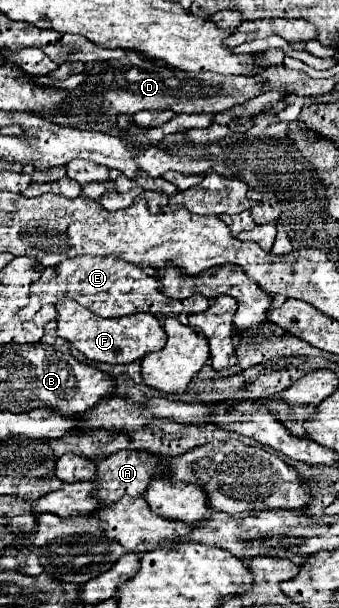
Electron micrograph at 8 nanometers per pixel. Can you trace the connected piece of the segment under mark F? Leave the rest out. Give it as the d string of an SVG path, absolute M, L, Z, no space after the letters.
M73 300L57 302L57 334L71 342L85 358L107 364L131 364L165 346L165 330L153 314L131 314L123 318L99 318Z

